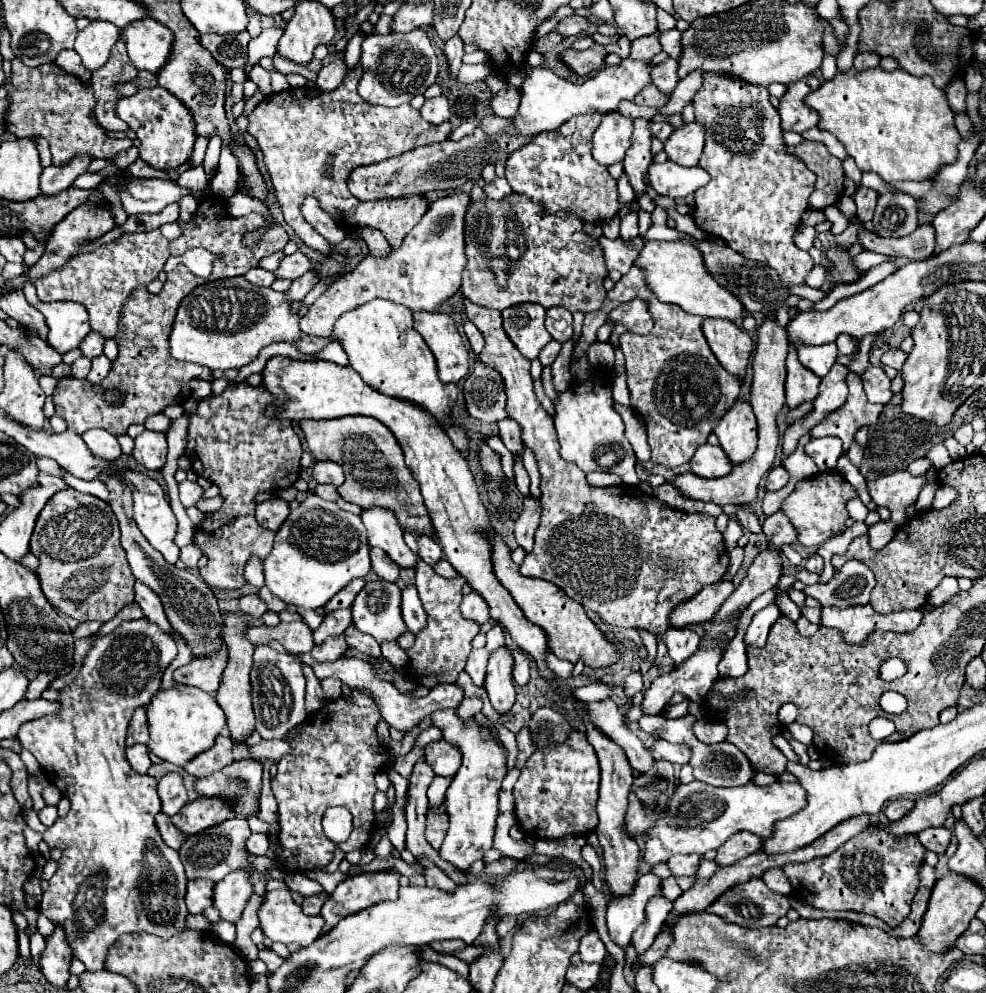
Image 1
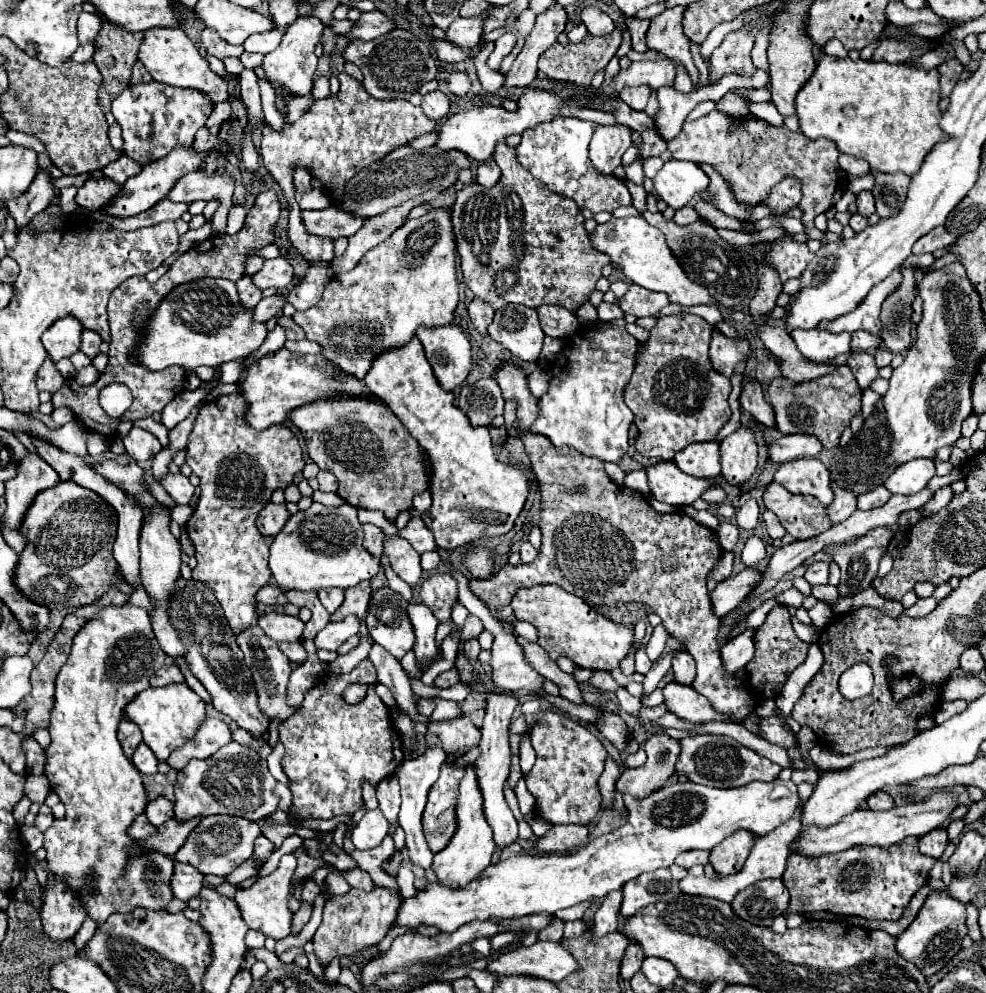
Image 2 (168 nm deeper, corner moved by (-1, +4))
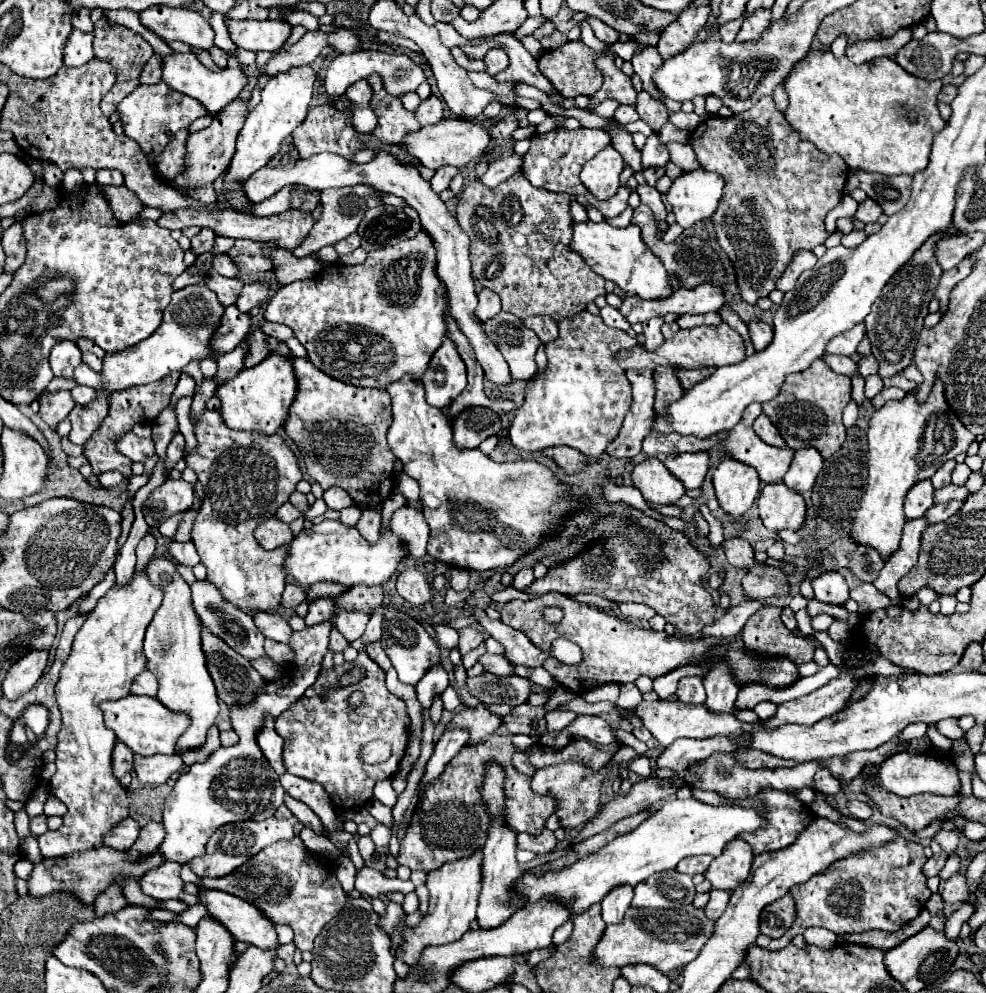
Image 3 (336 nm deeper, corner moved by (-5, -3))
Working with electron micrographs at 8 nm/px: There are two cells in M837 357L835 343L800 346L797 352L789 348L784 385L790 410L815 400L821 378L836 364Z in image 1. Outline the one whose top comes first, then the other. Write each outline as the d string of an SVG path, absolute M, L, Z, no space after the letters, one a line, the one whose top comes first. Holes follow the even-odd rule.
M835 343L800 346L797 353L800 365L803 365L820 378L829 373L833 364L836 364L835 361L837 361L838 357L838 349Z
M789 348L784 381L786 405L792 410L801 404L812 403L818 395L821 378L800 365L798 353Z

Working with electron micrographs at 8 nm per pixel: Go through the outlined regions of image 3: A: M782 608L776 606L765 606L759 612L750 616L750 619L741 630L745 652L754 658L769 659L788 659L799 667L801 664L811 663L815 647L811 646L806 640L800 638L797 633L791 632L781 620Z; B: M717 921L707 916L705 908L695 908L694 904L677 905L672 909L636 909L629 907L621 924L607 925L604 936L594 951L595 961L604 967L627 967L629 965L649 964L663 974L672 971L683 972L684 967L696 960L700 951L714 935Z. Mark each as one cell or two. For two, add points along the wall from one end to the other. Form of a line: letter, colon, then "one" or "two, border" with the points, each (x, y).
A: one
B: one

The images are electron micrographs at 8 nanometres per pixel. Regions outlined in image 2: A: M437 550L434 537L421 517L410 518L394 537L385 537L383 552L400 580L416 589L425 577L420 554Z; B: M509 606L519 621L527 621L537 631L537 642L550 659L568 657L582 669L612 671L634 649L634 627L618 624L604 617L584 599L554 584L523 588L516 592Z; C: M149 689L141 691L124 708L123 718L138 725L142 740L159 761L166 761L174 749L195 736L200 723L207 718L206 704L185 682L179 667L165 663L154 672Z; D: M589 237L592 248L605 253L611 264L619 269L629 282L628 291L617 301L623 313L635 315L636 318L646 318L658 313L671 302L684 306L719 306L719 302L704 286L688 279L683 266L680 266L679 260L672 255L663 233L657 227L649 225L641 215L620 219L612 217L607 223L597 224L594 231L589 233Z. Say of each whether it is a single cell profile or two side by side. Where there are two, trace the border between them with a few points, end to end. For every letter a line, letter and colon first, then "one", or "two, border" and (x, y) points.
A: two, border (397, 533), (408, 543), (419, 554)
B: one
C: two, border (184, 682), (173, 682), (157, 687), (150, 686)
D: two, border (629, 284), (638, 284), (649, 290), (664, 292), (671, 301)

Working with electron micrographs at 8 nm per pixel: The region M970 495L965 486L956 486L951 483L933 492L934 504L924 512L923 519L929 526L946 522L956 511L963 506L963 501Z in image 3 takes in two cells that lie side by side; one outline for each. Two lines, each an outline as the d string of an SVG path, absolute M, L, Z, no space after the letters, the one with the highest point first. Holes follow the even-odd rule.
M951 483L948 486L943 486L940 489L935 489L933 492L933 499L935 504L945 504L952 500L966 501L970 495L965 486L956 486Z
M952 500L945 504L934 503L933 506L928 507L922 518L928 521L929 526L939 522L946 522L962 506L963 501L961 500Z

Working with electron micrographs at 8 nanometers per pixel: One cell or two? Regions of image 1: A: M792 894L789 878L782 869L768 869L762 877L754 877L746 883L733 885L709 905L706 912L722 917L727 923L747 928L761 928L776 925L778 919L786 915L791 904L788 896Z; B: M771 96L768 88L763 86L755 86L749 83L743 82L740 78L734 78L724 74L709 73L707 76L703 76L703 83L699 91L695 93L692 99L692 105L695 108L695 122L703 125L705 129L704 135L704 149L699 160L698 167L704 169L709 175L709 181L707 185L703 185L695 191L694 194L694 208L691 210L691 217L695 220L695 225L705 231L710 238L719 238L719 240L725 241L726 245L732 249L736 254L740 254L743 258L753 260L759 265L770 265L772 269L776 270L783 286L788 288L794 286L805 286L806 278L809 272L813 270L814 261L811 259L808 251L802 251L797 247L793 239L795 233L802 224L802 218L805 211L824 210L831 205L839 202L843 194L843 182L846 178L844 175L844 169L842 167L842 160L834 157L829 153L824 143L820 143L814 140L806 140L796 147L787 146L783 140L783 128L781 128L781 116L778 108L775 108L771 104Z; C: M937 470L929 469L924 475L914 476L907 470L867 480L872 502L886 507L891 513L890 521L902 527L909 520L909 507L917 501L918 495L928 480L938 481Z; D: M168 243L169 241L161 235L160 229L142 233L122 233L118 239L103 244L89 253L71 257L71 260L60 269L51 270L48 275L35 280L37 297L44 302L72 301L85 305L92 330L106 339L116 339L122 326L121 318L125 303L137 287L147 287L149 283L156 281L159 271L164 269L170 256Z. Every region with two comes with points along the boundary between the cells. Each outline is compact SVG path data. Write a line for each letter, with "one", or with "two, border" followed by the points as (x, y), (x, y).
A: two, border (761, 877), (762, 881), (774, 892), (787, 896)
B: two, border (788, 146), (787, 149), (816, 176), (814, 189), (808, 198), (809, 209)
C: one
D: one

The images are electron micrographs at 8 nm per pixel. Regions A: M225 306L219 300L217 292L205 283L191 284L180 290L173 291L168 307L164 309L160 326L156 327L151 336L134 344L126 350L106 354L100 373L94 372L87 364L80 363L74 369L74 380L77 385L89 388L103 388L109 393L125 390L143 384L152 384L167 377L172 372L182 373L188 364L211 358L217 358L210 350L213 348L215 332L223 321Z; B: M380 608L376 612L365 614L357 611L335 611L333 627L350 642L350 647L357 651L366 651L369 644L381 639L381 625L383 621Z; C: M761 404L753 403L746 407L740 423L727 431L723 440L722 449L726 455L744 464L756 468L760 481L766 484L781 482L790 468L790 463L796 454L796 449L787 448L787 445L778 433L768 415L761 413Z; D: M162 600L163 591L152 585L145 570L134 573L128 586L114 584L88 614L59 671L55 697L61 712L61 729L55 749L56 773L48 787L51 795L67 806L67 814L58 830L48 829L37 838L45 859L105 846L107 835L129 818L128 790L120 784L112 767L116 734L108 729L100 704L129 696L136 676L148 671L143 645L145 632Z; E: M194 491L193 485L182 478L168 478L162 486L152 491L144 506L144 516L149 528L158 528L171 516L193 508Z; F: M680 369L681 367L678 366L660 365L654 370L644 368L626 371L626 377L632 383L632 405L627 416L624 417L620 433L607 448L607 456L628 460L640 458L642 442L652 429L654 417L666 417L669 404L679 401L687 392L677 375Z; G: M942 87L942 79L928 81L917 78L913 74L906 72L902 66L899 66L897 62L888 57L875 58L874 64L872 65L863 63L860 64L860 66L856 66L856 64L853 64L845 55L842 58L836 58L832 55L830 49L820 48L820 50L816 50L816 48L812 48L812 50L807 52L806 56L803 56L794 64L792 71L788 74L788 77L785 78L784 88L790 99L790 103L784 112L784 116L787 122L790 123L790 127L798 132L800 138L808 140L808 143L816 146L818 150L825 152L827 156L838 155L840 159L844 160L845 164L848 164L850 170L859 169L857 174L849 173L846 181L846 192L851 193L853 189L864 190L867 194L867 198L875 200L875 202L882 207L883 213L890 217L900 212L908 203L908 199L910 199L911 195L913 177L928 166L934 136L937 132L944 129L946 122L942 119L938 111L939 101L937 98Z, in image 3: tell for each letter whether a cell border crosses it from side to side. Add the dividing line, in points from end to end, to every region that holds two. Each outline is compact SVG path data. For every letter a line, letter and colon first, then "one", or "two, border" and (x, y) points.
A: one
B: two, border (371, 615), (363, 632), (350, 642)
C: two, border (760, 412), (753, 420), (753, 431), (766, 443), (786, 447)
D: one
E: one
F: two, border (653, 370), (654, 398), (652, 409), (655, 416)
G: two, border (859, 170), (864, 169), (866, 171), (886, 174), (907, 174), (912, 177)

